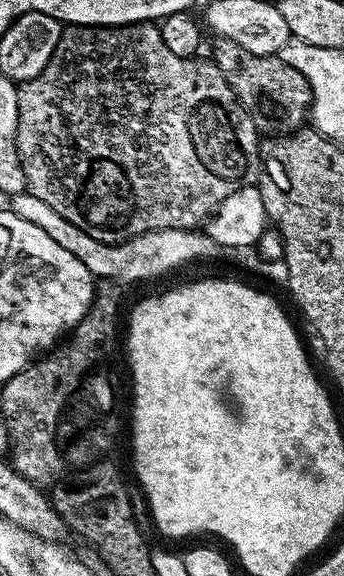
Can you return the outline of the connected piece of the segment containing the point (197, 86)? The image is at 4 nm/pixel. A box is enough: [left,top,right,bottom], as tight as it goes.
[18,21,262,242]

